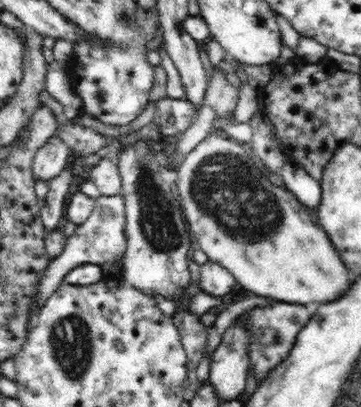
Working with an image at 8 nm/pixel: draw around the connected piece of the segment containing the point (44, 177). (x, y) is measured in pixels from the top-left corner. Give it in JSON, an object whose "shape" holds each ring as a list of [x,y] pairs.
{"shape":[[[55,134],[36,151],[32,164],[32,175],[38,181],[50,181],[62,173],[71,150]]]}

